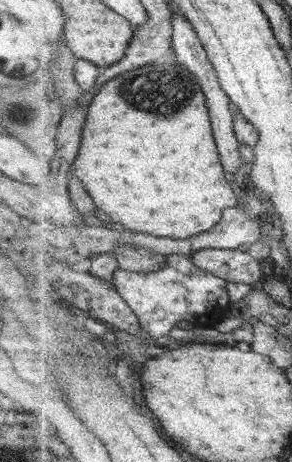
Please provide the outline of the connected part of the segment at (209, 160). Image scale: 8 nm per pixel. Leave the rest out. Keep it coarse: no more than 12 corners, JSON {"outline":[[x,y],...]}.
{"outline":[[174,50],[89,104],[76,176],[160,238],[240,205]]}

